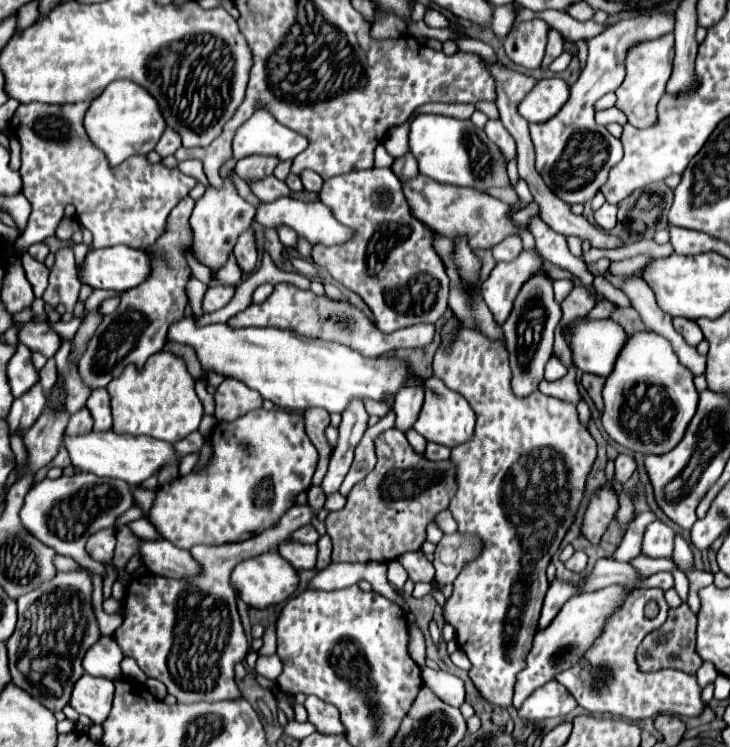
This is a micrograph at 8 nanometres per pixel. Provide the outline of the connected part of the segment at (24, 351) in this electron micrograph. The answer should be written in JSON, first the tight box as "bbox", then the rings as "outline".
{"bbox":[7,343,39,397],"outline":[[[17,343],[11,363],[7,363],[7,379],[13,397],[23,395],[39,381],[39,371],[31,363],[31,351],[23,343]]]}

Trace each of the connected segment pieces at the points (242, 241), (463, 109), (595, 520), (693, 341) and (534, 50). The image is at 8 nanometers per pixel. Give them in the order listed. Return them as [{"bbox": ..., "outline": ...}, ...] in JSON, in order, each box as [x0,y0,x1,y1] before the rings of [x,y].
[{"bbox":[233,229,257,273],"outline":[[[251,229],[245,231],[239,237],[239,243],[235,245],[233,255],[235,255],[235,261],[237,261],[237,265],[243,273],[251,273],[255,269],[255,265],[257,265],[257,247],[255,247],[255,239],[253,239]]]},{"bbox":[409,103,475,121],"outline":[[[427,103],[417,108],[410,116],[409,120],[413,121],[423,113],[433,113],[454,117],[461,120],[469,119],[474,111],[475,105],[467,104],[446,104],[446,103]]]},{"bbox":[581,487,617,539],"outline":[[[601,487],[593,491],[589,497],[583,523],[581,523],[581,535],[587,539],[593,539],[595,535],[601,535],[607,531],[609,523],[613,521],[617,513],[617,495],[609,487]]]},{"bbox":[673,317,703,345],"outline":[[[675,317],[673,325],[689,345],[699,345],[703,341],[703,333],[701,333],[701,329],[699,329],[699,325],[695,321],[683,319],[683,317]]]},{"bbox":[505,19,549,69],"outline":[[[541,19],[521,23],[505,37],[507,57],[525,69],[541,67],[541,59],[545,55],[547,45],[547,31],[549,25]]]}]

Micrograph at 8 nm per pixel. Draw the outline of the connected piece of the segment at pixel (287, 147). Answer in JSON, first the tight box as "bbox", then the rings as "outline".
{"bbox":[233,109,307,159],"outline":[[[259,109],[255,115],[239,127],[233,139],[233,155],[279,155],[281,159],[297,157],[307,139],[287,127],[283,127],[269,111]]]}

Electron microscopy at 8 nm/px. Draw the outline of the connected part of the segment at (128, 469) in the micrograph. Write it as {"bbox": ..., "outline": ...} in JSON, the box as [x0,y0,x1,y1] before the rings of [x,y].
{"bbox":[63,429,179,485],"outline":[[[113,429],[103,431],[103,435],[95,435],[95,431],[87,435],[63,435],[63,447],[69,453],[71,465],[75,469],[95,473],[99,477],[115,477],[123,479],[131,485],[143,483],[147,477],[157,473],[163,463],[179,463],[173,453],[173,445],[165,441],[157,441],[151,437],[133,437],[133,435],[117,435]]]}

